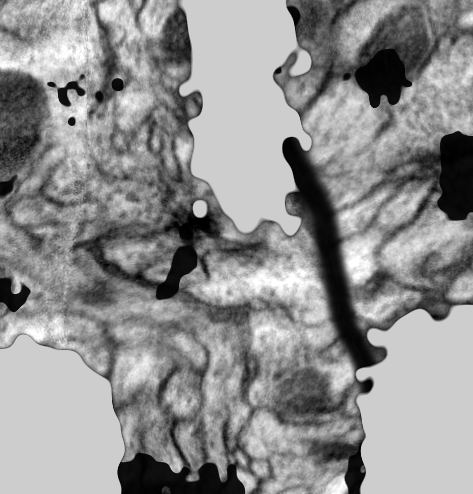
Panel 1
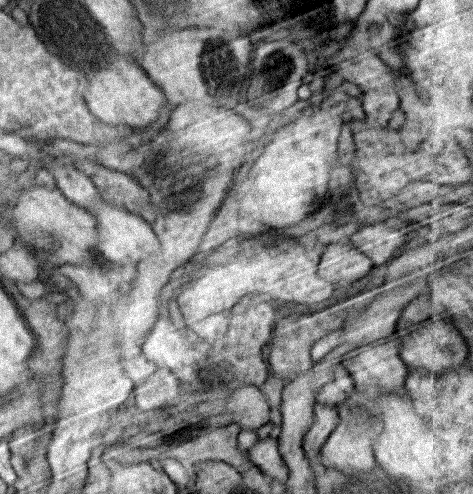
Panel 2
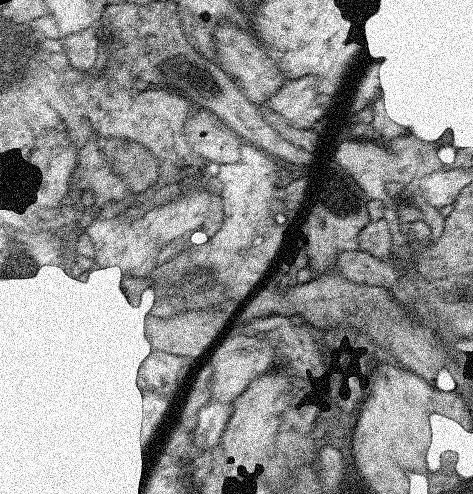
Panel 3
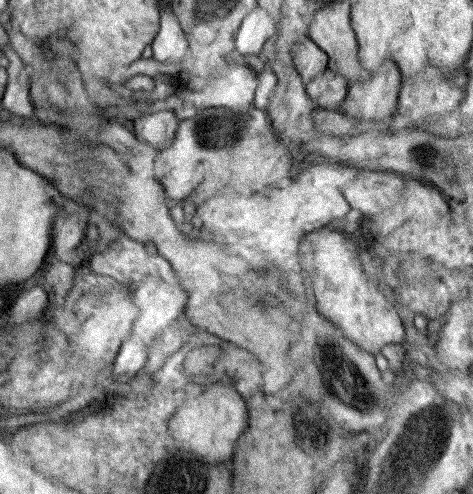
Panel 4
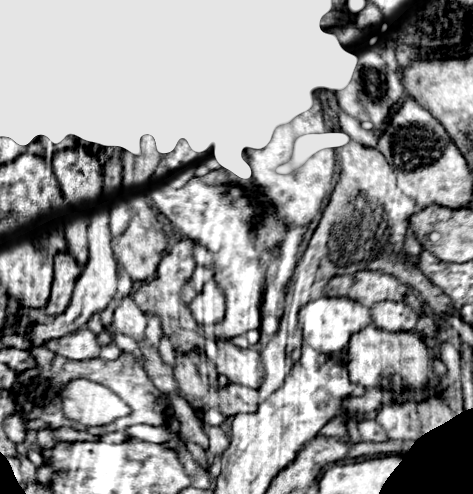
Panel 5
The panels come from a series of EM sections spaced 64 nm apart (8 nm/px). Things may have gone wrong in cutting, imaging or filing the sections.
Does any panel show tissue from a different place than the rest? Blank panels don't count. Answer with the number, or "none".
none

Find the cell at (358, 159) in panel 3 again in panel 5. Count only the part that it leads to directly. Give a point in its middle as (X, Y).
(129, 320)

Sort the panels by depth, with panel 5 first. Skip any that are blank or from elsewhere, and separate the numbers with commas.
5, 2, 1, 4, 3

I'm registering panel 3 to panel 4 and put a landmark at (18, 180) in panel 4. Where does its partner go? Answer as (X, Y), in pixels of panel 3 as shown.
(425, 401)

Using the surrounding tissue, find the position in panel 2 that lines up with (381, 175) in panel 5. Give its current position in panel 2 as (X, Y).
(221, 124)

